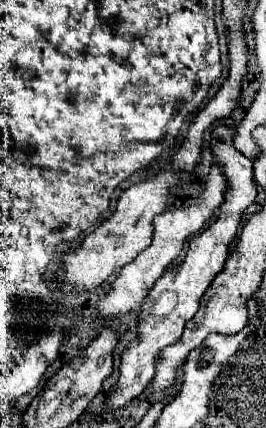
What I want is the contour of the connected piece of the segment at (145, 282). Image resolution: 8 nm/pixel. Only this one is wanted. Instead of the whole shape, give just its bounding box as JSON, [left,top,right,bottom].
[99,161,229,319]

